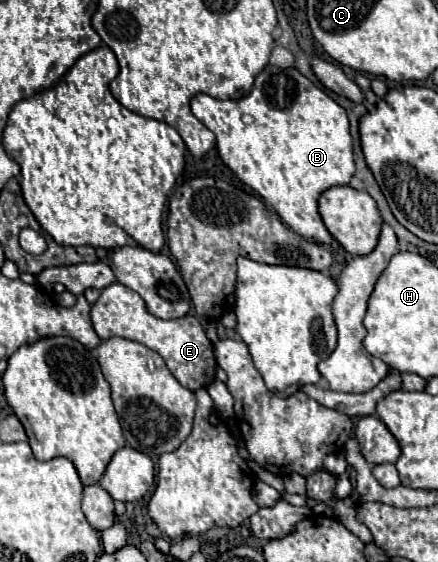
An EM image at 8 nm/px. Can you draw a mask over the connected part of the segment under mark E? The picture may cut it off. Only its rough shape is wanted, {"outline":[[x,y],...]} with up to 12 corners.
{"outline":[[111,283],[91,305],[99,339],[143,343],[191,391],[217,361],[191,315],[165,321]]}

